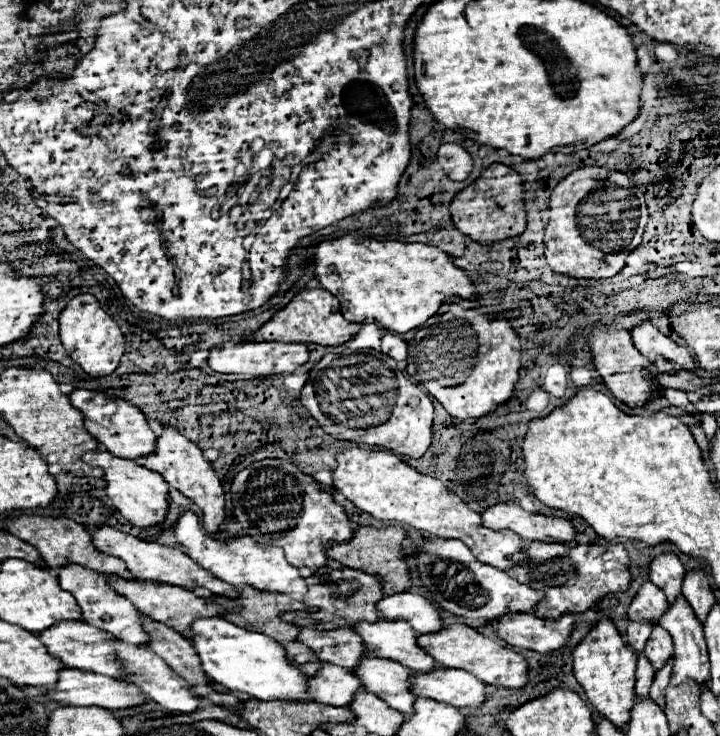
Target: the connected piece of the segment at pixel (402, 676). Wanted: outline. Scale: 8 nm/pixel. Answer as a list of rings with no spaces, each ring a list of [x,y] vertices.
[[[365,656],[355,668],[357,676],[361,676],[361,682],[365,684],[365,690],[381,696],[389,706],[403,714],[413,714],[413,704],[417,696],[411,694],[409,678],[415,674],[413,670],[397,664],[395,660],[385,658],[369,658]]]

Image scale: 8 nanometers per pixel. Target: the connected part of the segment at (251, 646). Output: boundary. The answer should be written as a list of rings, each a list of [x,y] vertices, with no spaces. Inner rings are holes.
[[[201,618],[193,622],[193,646],[211,680],[233,692],[245,692],[257,700],[309,702],[307,676],[287,660],[285,648],[271,636],[249,632],[225,618]]]

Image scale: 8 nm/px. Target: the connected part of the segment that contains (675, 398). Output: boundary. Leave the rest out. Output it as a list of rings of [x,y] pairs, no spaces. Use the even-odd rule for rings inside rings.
[[[665,388],[665,390],[663,390],[663,396],[669,400],[671,406],[681,408],[683,412],[691,412],[691,414],[701,422],[701,414],[699,414],[697,408],[687,400],[687,394],[685,394],[685,392],[679,392],[679,390],[673,390],[673,388]]]

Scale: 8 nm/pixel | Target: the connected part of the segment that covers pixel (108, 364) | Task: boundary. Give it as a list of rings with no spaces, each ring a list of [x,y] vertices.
[[[91,294],[75,296],[67,308],[59,316],[59,338],[67,350],[67,354],[93,378],[109,376],[117,366],[125,352],[125,338],[115,324],[115,320],[99,306],[97,298]]]

